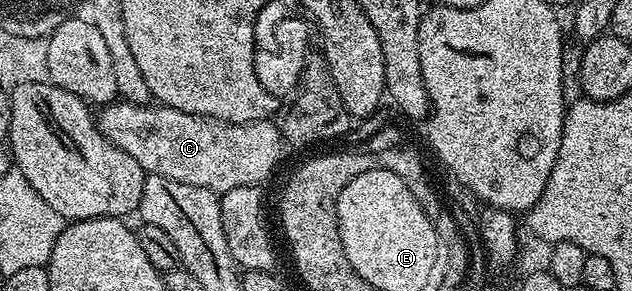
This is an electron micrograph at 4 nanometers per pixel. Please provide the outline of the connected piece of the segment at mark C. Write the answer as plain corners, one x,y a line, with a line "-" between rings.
114,100
98,111
97,121
100,132
117,148
129,152
137,164
147,174
165,176
169,180
177,180
181,184
193,184
197,188
212,190
222,196
229,188
242,186
259,186
275,170
279,157
283,154
285,143
274,121
246,122
217,122
214,118
202,118
189,112
181,112
172,106
148,104
138,106
132,102

